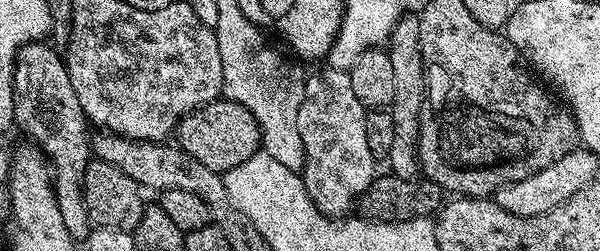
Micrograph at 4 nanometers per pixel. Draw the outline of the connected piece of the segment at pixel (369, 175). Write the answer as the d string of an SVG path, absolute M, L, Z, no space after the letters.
M326 67L325 72L306 75L303 102L297 111L299 138L303 140L305 189L326 216L341 218L354 207L357 197L375 179L375 159L367 146L364 118L367 109L355 98L348 72Z

